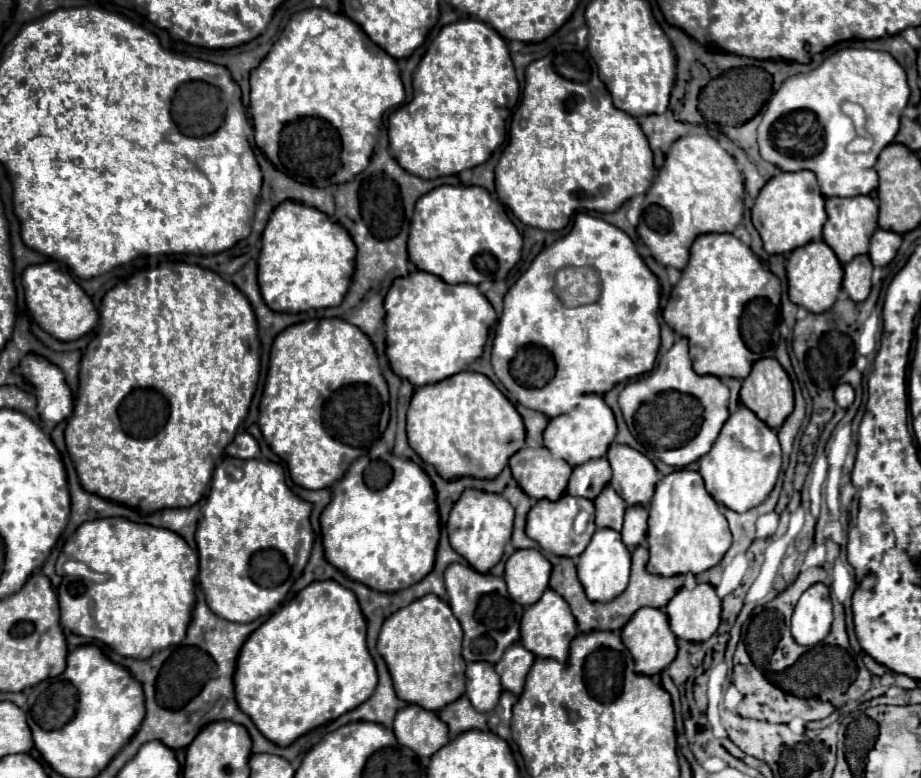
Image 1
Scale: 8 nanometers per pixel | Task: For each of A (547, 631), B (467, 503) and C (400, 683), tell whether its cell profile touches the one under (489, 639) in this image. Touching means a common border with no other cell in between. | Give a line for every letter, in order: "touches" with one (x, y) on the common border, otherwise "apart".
A: touches (519, 624)
B: touches (476, 570)
C: touches (461, 629)

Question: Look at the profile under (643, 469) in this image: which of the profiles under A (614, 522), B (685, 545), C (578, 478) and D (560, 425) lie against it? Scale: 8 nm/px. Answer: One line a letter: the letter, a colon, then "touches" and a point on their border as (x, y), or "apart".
A: touches (618, 494)
B: touches (654, 491)
C: touches (610, 468)
D: touches (608, 447)

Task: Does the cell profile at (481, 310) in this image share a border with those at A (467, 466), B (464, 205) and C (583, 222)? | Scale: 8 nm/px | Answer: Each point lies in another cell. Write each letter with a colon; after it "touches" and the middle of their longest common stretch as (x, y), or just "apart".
A: touches (442, 379)
B: touches (444, 280)
C: touches (494, 325)

